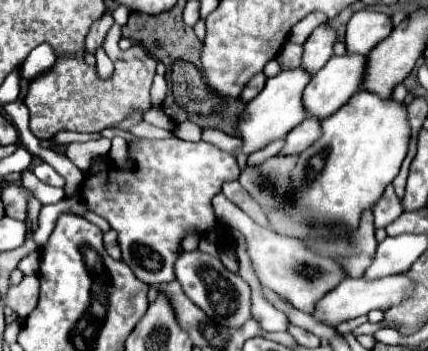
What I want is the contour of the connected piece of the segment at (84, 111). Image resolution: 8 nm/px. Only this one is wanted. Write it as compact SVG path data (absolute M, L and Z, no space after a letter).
M114 24L104 38L104 52L114 62L114 72L108 80L98 78L96 68L88 66L84 58L60 54L50 70L38 74L30 82L24 104L30 110L30 129L37 138L48 140L62 130L102 132L104 128L122 122L136 108L144 112L150 108L150 86L156 74L156 60L140 44L120 50L120 36L122 26Z

